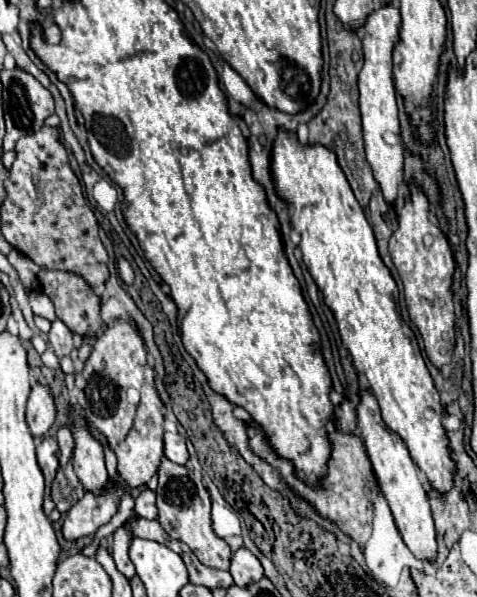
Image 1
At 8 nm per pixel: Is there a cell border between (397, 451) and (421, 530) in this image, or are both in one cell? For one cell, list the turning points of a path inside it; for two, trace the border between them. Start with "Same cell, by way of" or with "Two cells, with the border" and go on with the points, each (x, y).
Same cell, by way of (406, 505), (418, 533)

